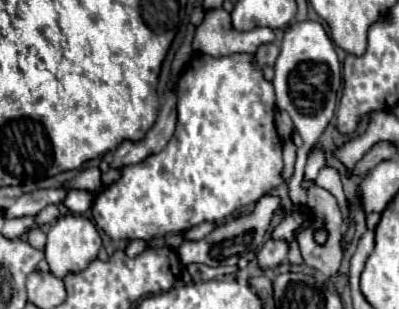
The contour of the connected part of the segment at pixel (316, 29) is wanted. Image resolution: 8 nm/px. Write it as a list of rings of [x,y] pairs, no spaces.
[[[302,21],[292,23],[284,31],[284,39],[280,45],[280,55],[276,59],[276,75],[272,79],[276,91],[276,105],[284,109],[292,121],[296,133],[300,133],[303,145],[297,149],[294,174],[287,182],[289,197],[295,206],[305,205],[308,189],[303,186],[304,170],[310,147],[320,139],[326,125],[334,117],[336,97],[340,89],[340,61],[334,49],[332,39],[326,35],[324,27],[316,21]]]

